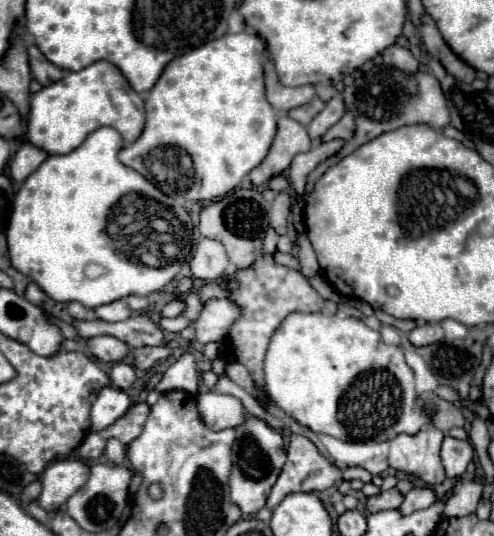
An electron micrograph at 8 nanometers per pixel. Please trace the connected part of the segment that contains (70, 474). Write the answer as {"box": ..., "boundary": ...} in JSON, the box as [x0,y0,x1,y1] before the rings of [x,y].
{"box":[38,461,88,511],"boundary":[[[54,461],[42,473],[42,493],[38,503],[46,511],[58,509],[68,501],[86,481],[88,481],[88,465],[82,461]]]}

